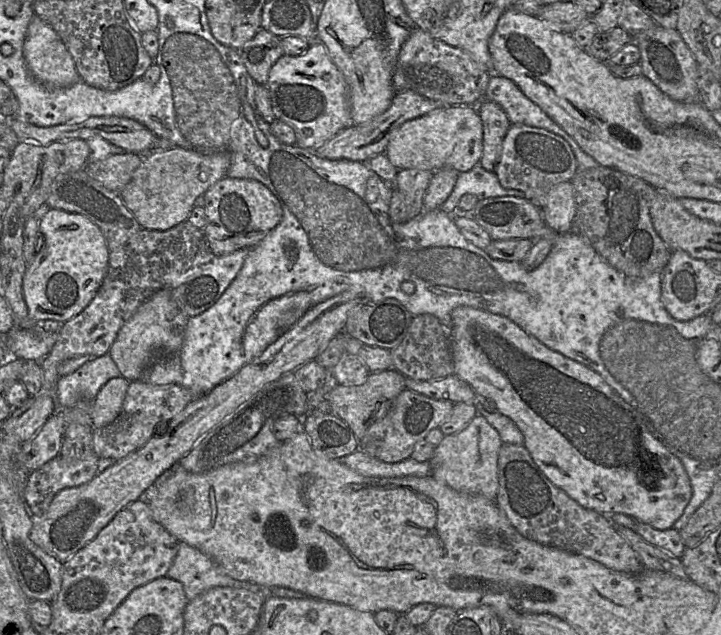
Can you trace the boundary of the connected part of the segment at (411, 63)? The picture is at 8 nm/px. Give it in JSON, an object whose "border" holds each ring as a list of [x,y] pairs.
{"border":[[[414,28],[401,47],[392,82],[396,93],[413,91],[426,99],[441,102],[444,106],[477,105],[485,98],[491,74],[468,52],[431,37],[428,31]]]}

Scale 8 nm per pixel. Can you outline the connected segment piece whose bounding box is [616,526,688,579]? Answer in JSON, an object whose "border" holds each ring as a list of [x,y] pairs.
{"border":[[[623,526],[616,527],[634,551],[638,553],[647,569],[667,572],[681,579],[688,578],[681,558],[677,558],[667,551],[648,543],[636,530]]]}

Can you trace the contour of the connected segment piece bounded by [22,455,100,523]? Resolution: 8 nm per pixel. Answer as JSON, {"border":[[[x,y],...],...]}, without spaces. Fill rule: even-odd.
{"border":[[[57,455],[36,471],[31,472],[23,490],[22,499],[32,517],[32,523],[34,519],[40,519],[47,512],[52,500],[61,490],[78,487],[91,481],[98,472],[99,459],[95,455],[88,460],[78,461]]]}

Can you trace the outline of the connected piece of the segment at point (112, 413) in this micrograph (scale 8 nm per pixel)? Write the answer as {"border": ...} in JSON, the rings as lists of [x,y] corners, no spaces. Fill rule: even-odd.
{"border":[[[123,377],[110,379],[98,393],[94,401],[94,428],[102,428],[112,423],[121,412],[130,385]]]}

